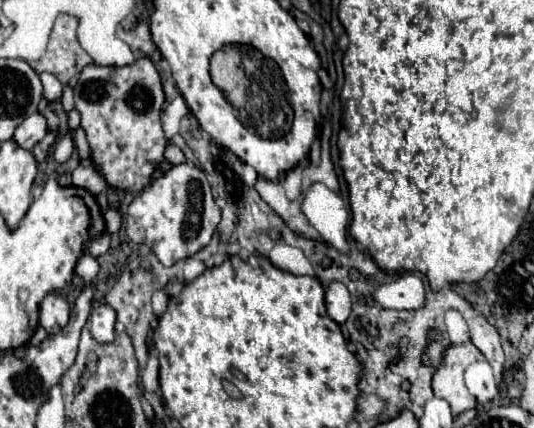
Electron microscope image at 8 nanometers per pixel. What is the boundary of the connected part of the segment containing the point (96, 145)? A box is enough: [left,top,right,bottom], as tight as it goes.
[74,56,166,192]

